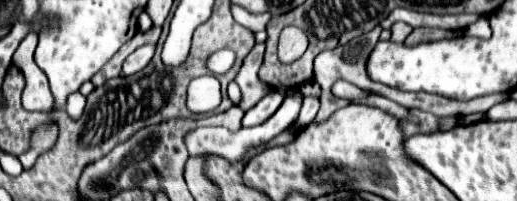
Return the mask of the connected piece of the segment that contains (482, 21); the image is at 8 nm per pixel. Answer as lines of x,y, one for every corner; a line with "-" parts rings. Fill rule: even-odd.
481,16
477,22
473,22
465,34
471,34
471,36
477,36
477,38
489,38
491,36
491,28
489,28
489,18
487,16

